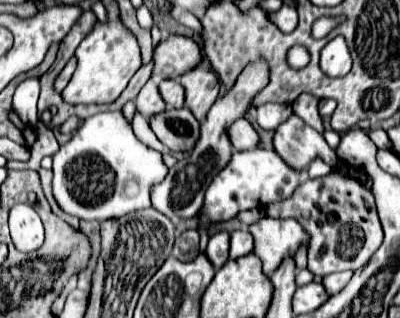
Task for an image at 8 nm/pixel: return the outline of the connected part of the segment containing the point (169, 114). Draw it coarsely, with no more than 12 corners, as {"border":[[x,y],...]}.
{"border":[[187,108],[149,118],[155,136],[173,152],[189,152],[199,122]]}

